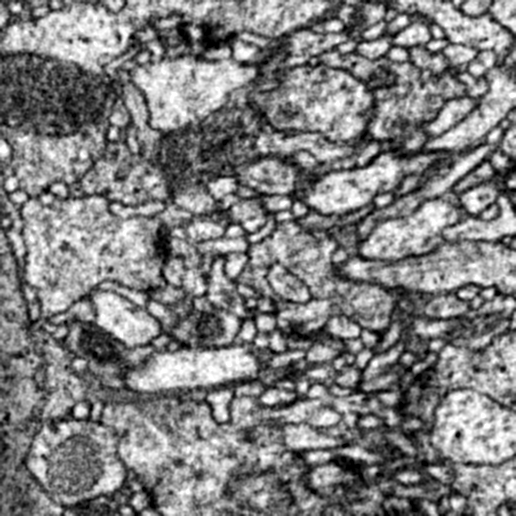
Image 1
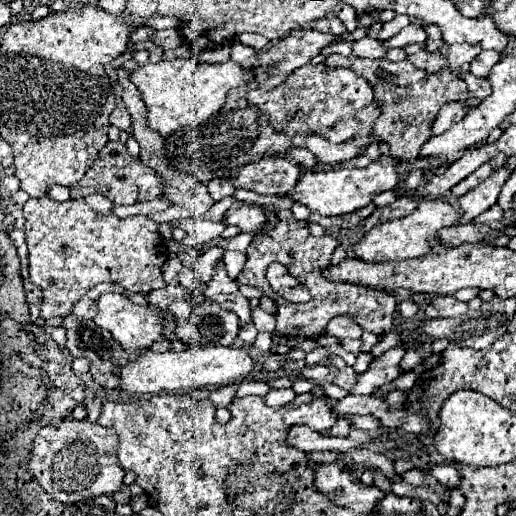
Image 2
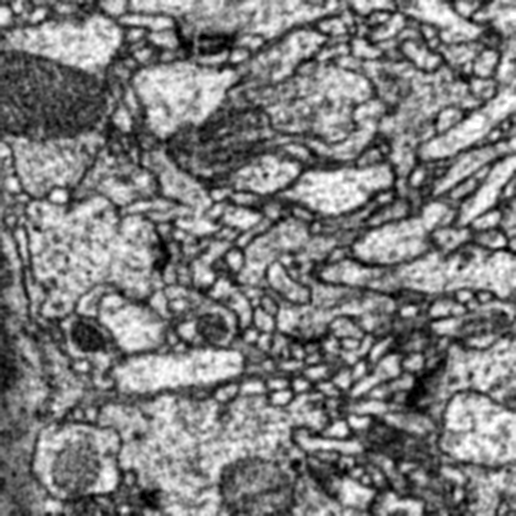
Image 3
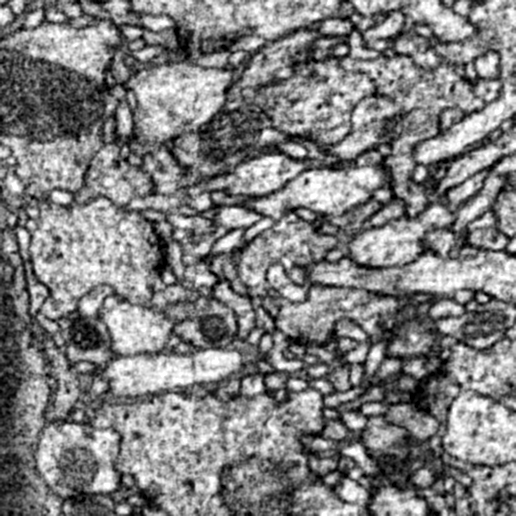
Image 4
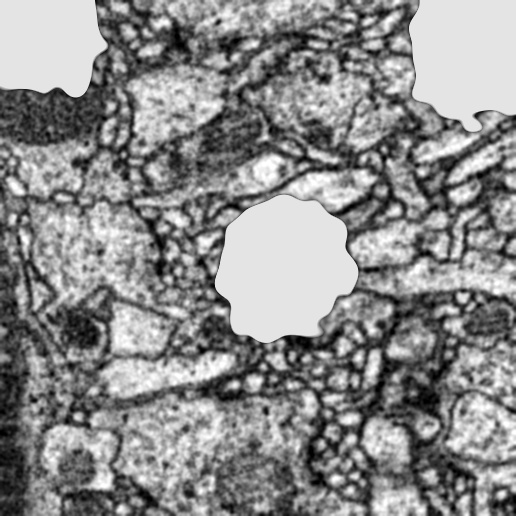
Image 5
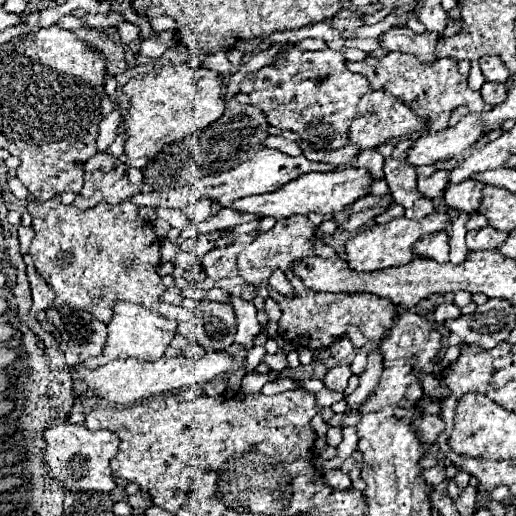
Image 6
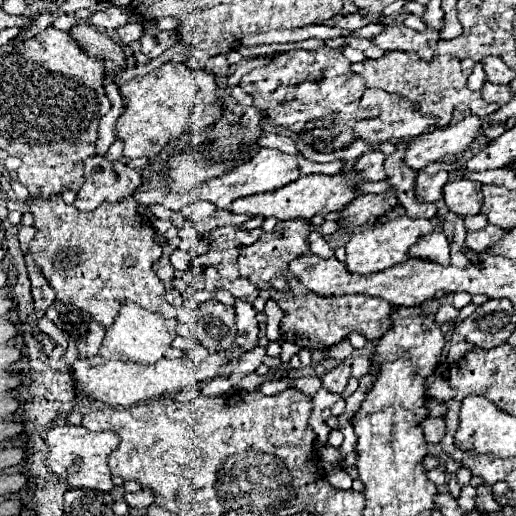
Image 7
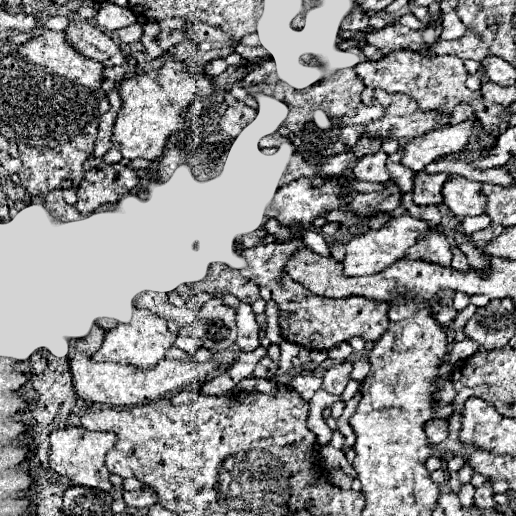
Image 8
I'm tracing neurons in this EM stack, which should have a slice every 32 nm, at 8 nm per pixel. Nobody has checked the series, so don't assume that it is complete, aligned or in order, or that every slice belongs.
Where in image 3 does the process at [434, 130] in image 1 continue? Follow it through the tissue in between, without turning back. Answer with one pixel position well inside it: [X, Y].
[450, 116]

